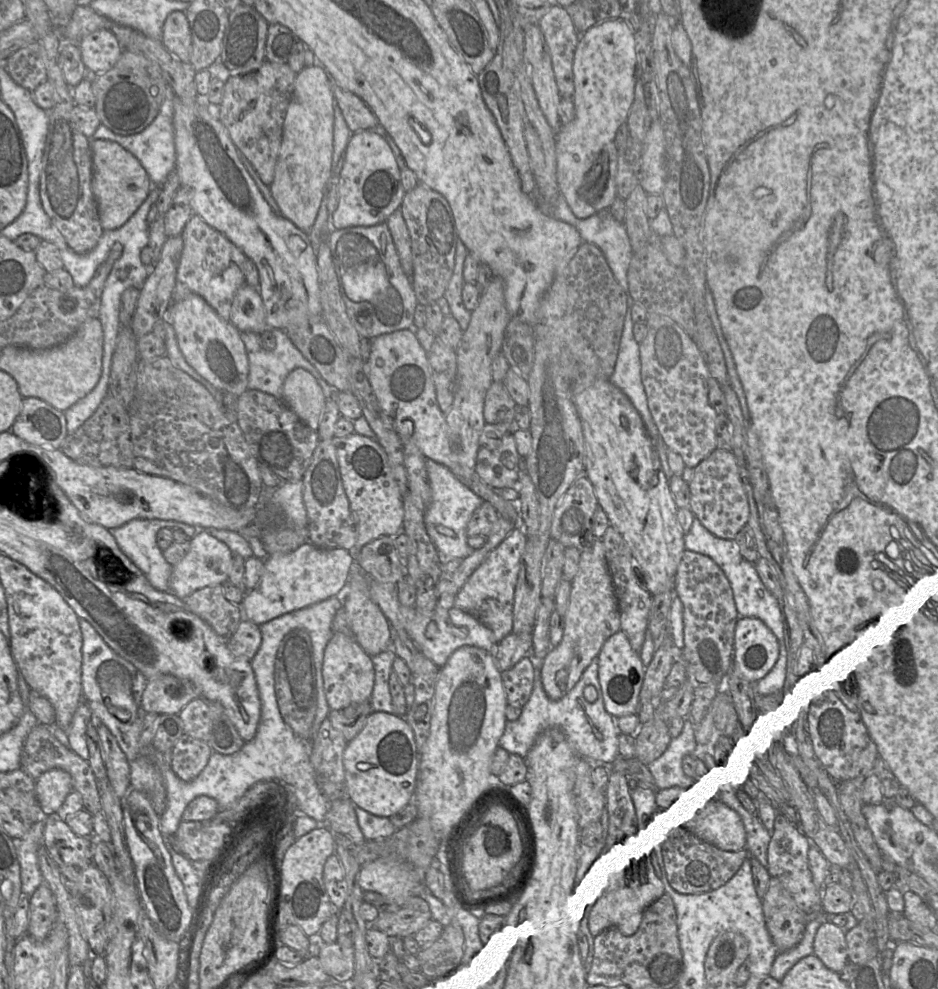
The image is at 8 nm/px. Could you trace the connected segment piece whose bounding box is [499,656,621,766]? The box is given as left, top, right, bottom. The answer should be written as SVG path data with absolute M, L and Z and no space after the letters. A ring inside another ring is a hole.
M532 656L532 661L535 667L535 678L531 696L523 706L520 717L515 721L507 720L499 745L510 754L518 754L525 758L542 732L550 728L559 728L564 732L569 744L579 756L595 761L596 766L614 763L620 757L618 737L621 731L616 722L618 718L609 714L604 706L599 681L598 657L592 660L578 683L560 700L550 699L543 688L541 681L543 660ZM588 685L593 685L597 690L598 699L595 702L589 702L584 696L584 688Z

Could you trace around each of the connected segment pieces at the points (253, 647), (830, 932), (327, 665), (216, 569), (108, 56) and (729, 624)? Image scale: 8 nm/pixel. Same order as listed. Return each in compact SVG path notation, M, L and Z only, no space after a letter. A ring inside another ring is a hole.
M244 618L234 634L227 640L227 647L238 659L250 661L258 651L261 641L259 625Z
M823 922L814 937L813 954L830 970L840 973L848 962L844 930L832 922Z
M334 632L324 650L322 678L330 710L369 701L375 679L372 657L361 648L351 633Z
M197 531L190 538L190 548L185 557L173 566L169 579L169 591L179 599L187 598L194 591L208 586L222 585L228 581L233 552L207 531Z
M106 29L94 31L77 43L82 61L91 75L112 69L124 51L116 36Z
M685 550L675 575L676 596L684 606L684 649L682 658L688 663L688 680L695 684L718 683L724 685L734 668L734 637L739 613L733 591L725 573L708 556Z

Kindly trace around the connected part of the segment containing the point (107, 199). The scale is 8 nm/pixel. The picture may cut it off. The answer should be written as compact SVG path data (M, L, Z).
M90 139L92 152L91 188L95 196L100 224L103 230L123 226L147 198L152 183L140 162L118 143Z

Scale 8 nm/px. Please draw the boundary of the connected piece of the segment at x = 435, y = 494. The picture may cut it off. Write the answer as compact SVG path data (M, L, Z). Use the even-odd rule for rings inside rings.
M426 459L425 467L431 490L431 502L424 515L427 534L439 554L441 564L446 564L452 559L463 560L474 551L468 545L468 522L484 500L444 465Z

